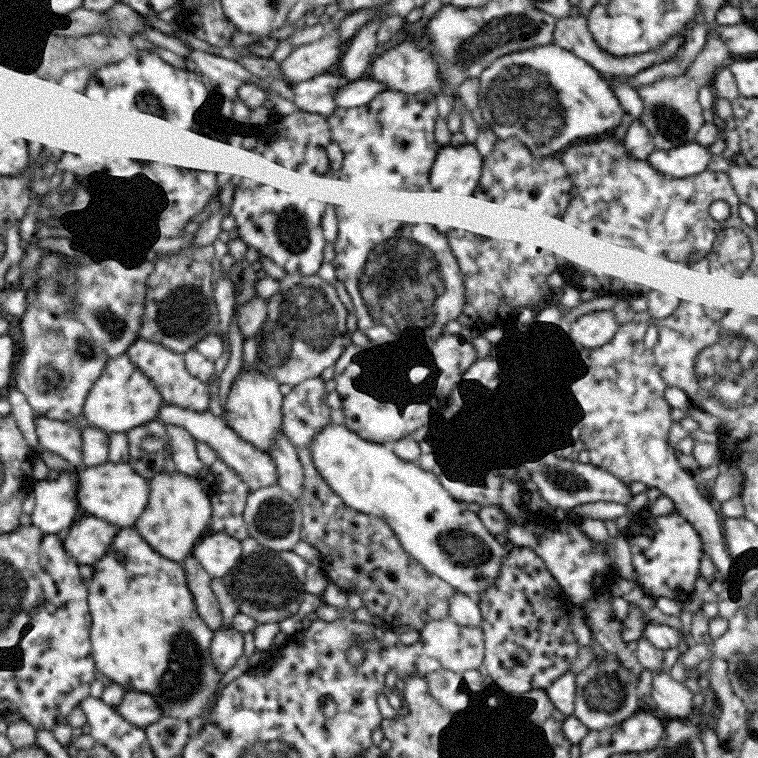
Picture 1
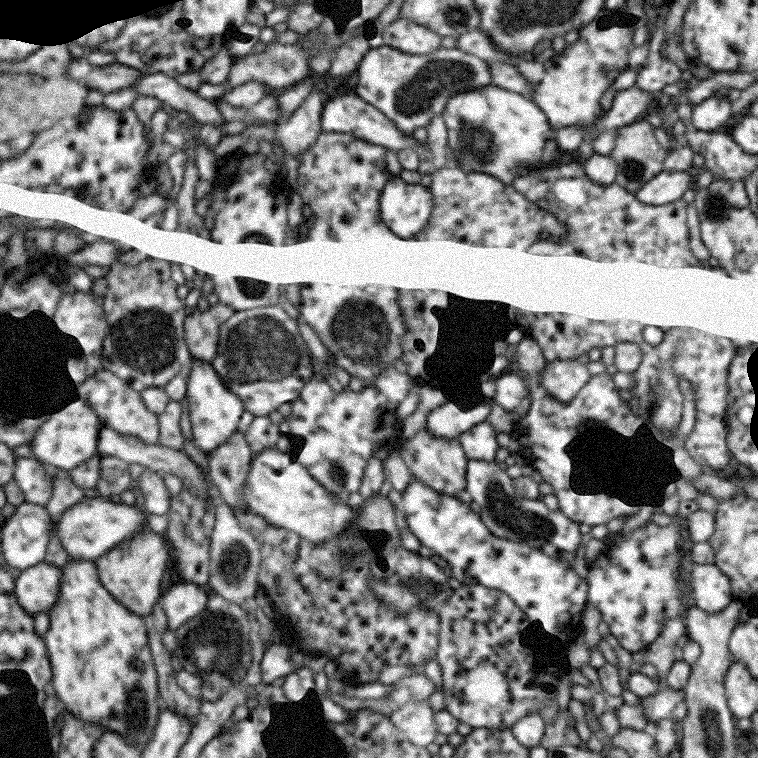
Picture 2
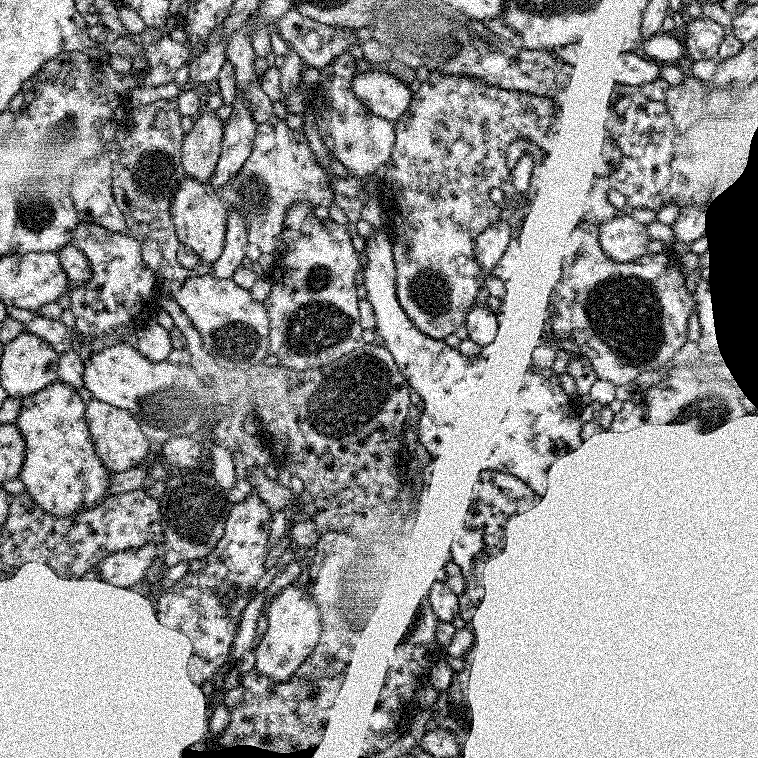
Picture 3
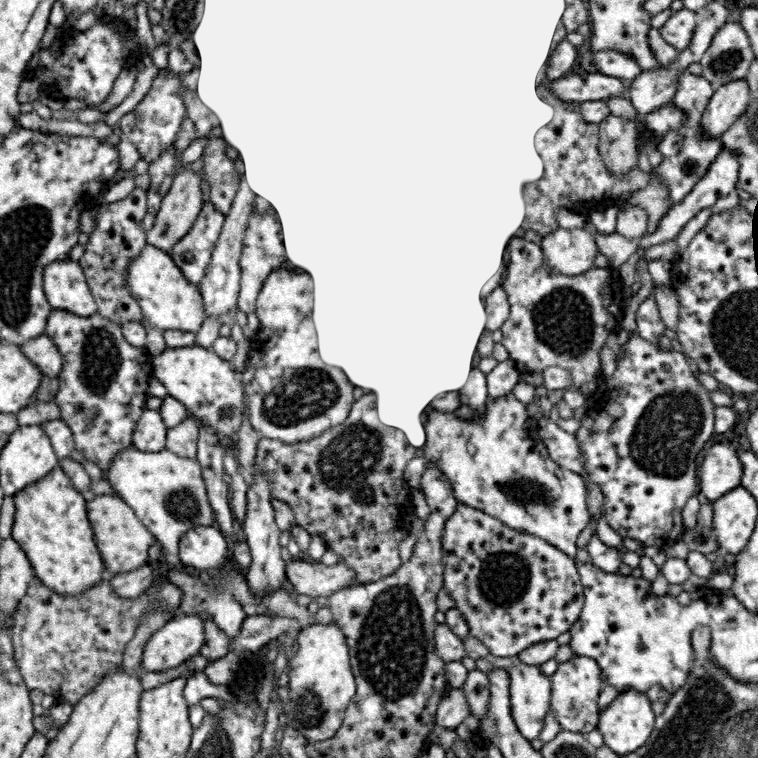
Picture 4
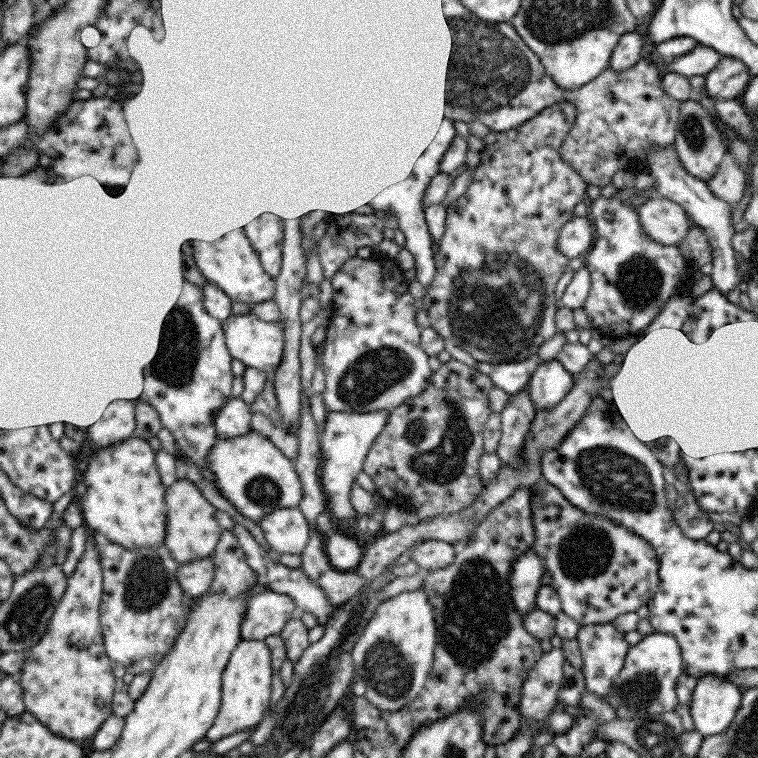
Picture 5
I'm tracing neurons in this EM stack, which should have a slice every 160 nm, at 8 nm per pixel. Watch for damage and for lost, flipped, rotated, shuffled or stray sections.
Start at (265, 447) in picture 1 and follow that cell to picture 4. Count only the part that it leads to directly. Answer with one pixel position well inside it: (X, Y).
(167, 300)

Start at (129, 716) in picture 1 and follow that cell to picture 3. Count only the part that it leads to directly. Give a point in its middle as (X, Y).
(121, 570)

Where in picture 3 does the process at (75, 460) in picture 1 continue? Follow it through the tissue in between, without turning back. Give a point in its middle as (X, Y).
(55, 333)

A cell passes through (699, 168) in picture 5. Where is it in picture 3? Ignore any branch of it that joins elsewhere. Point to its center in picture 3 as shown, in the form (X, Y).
(685, 103)

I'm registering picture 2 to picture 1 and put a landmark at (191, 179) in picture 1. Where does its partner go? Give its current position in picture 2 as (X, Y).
(153, 190)

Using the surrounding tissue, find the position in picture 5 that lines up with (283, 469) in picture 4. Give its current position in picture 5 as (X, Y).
(360, 444)

